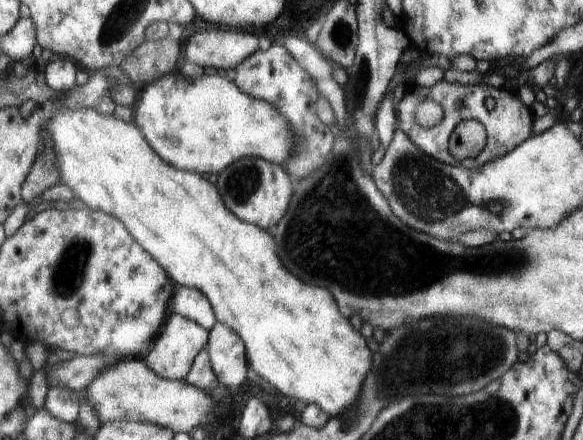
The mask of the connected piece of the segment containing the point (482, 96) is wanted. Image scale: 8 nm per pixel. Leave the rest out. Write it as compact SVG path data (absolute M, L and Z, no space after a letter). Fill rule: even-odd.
M444 79L429 88L409 84L401 91L395 104L397 126L408 135L408 139L411 139L416 147L419 147L426 155L438 159L438 161L460 166L464 169L484 167L484 163L504 157L508 151L520 147L520 143L524 143L525 139L530 139L532 135L534 115L531 108L520 101L517 93L510 93L504 86L497 88L485 84L462 85L462 83L450 83ZM426 99L440 103L444 115L442 121L430 129L422 129L414 121L414 107ZM464 120L476 120L484 125L487 134L486 147L478 157L458 161L448 153L448 141L456 125Z

